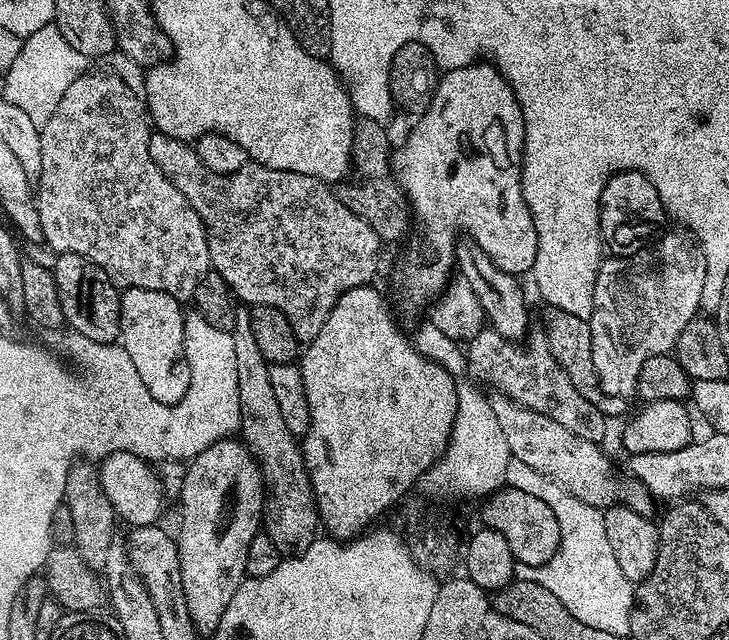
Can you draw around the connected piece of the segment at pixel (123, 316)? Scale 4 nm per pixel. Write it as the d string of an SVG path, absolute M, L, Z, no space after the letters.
M126 288L120 294L119 343L128 360L134 362L144 390L159 404L179 404L188 389L190 370L183 358L185 313L181 301L165 292Z

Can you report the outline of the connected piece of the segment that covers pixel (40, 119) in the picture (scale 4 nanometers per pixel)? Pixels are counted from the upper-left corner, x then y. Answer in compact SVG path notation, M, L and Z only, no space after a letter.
M55 23L47 24L23 39L20 54L4 74L6 78L2 88L3 101L21 107L33 120L33 125L42 129L54 114L62 95L66 94L71 83L83 76L89 68L90 58L70 46Z

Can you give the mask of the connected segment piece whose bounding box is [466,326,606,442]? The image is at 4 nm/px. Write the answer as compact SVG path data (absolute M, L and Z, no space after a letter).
M491 326L481 328L479 334L466 344L468 348L467 375L481 385L489 384L490 387L496 388L492 390L509 396L523 408L554 418L558 426L566 426L566 430L570 430L570 434L578 438L603 441L606 418L600 413L598 406L586 402L586 398L578 394L574 382L566 378L566 370L562 370L554 354L550 354L550 346L543 331L534 332L527 337L527 352L523 348L525 346L523 343L502 338L502 334L498 334Z

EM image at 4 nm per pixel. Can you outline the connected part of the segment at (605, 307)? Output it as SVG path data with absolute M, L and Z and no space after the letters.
M665 231L655 241L656 248L645 247L631 256L612 254L600 261L592 295L592 317L587 321L594 370L600 389L606 394L623 400L635 397L642 362L653 354L671 353L676 335L686 330L686 322L701 311L700 299L706 296L708 287L706 258L687 231L677 231Z

